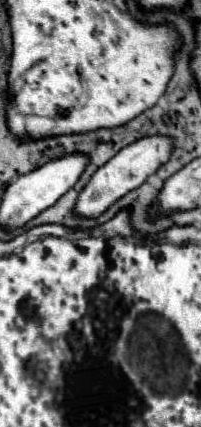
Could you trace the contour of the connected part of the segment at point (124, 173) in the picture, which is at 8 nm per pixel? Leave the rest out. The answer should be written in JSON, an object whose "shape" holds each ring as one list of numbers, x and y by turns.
{"shape":[[148,136,148,138,136,140,134,144,122,148,122,152,118,152,102,168,98,168,98,172,94,172,90,182,82,188,76,200,76,206,74,206,74,214,78,218,102,216,116,200,120,200,130,190,138,188,140,184,144,184,148,176,152,176,162,164,166,164,170,158,170,152,172,152,172,140,166,136]]}

